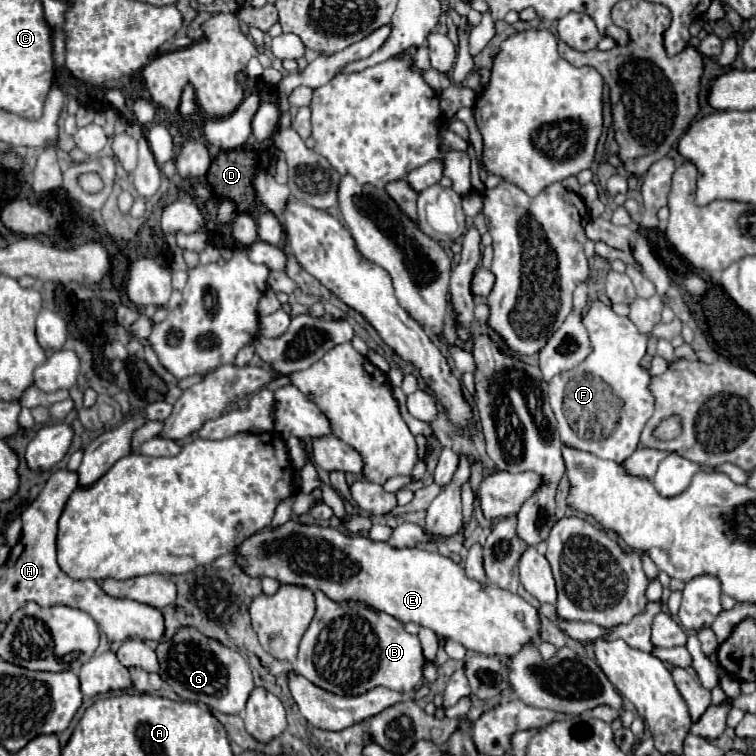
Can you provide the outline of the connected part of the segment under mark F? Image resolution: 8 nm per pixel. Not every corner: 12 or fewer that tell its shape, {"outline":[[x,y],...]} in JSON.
{"outline":[[600,300],[548,382],[566,446],[622,462],[654,412],[648,334]]}

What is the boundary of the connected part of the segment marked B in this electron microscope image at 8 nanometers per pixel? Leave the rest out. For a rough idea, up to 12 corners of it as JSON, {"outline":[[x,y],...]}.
{"outline":[[314,592],[294,668],[338,696],[424,682],[420,640]]}

